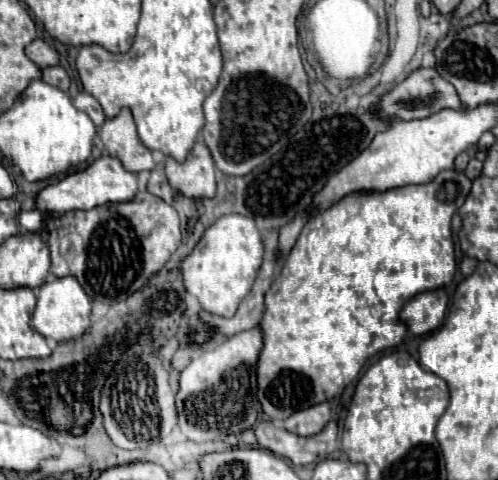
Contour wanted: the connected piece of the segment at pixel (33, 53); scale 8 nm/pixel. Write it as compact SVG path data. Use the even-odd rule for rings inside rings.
M36 38L34 42L28 44L26 48L26 56L38 66L38 68L48 68L48 66L56 66L58 64L58 52L44 40Z

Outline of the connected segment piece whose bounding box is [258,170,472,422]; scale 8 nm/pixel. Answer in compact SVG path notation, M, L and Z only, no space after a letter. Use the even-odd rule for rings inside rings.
M444 170L432 182L420 184L420 186L400 186L400 188L390 188L384 192L352 192L352 194L344 196L340 202L336 202L334 206L330 206L328 210L318 212L312 220L306 222L306 226L302 228L302 234L298 236L294 248L290 250L290 254L282 266L280 276L274 280L272 288L266 294L266 310L260 320L260 328L264 330L264 348L258 358L258 400L262 404L264 414L268 414L276 422L282 422L298 410L310 408L320 402L334 400L336 396L340 396L344 392L344 388L350 384L350 380L354 380L358 376L358 372L362 370L362 366L366 364L368 358L372 358L374 354L386 350L386 348L394 348L402 342L406 328L400 322L400 310L404 308L404 304L420 292L444 288L454 278L456 260L454 260L454 240L452 240L450 222L452 222L454 212L464 204L466 196L470 192L470 186L472 186L472 180L466 178L464 172Z

